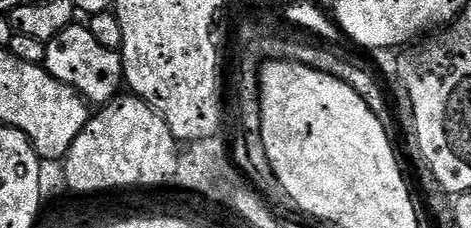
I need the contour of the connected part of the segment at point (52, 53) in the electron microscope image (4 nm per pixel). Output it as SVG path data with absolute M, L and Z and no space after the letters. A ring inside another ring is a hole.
M75 24L64 28L64 32L60 32L60 36L47 42L44 65L53 78L68 84L73 90L78 91L87 103L98 108L105 106L113 98L119 97L124 86L121 53L112 48L104 48L92 36L92 32L86 24Z

